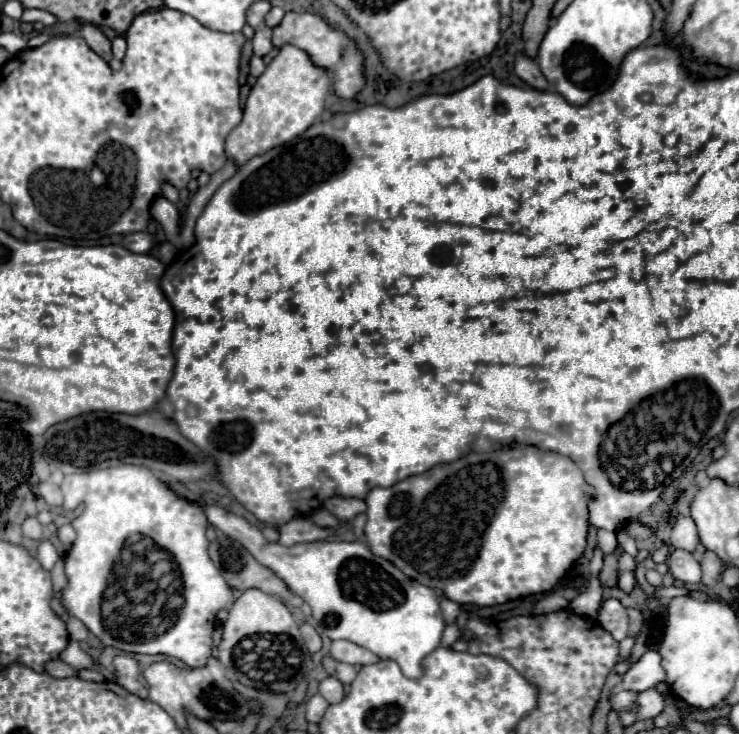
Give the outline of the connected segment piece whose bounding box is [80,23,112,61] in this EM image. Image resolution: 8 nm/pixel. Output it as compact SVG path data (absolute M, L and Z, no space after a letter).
M80 23L80 35L86 39L92 51L96 51L100 57L106 61L112 61L112 49L110 49L110 39L104 35L104 31L98 25L88 25Z

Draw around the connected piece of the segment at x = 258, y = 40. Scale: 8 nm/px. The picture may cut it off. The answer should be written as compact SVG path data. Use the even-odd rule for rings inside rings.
M260 27L256 29L254 33L254 39L252 39L252 47L254 47L254 55L266 55L270 49L272 49L272 29L270 27Z

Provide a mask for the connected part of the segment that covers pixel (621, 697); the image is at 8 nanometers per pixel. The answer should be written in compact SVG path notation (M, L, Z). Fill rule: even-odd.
M616 689L614 695L612 695L612 709L628 709L636 703L636 693L632 691L622 691L622 689Z

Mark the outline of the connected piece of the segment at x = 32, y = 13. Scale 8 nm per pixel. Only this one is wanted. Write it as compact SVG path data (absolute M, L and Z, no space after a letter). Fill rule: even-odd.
M24 9L22 22L34 23L36 21L42 21L46 25L52 25L52 23L56 23L56 17L52 17L46 11L40 11L40 9Z

